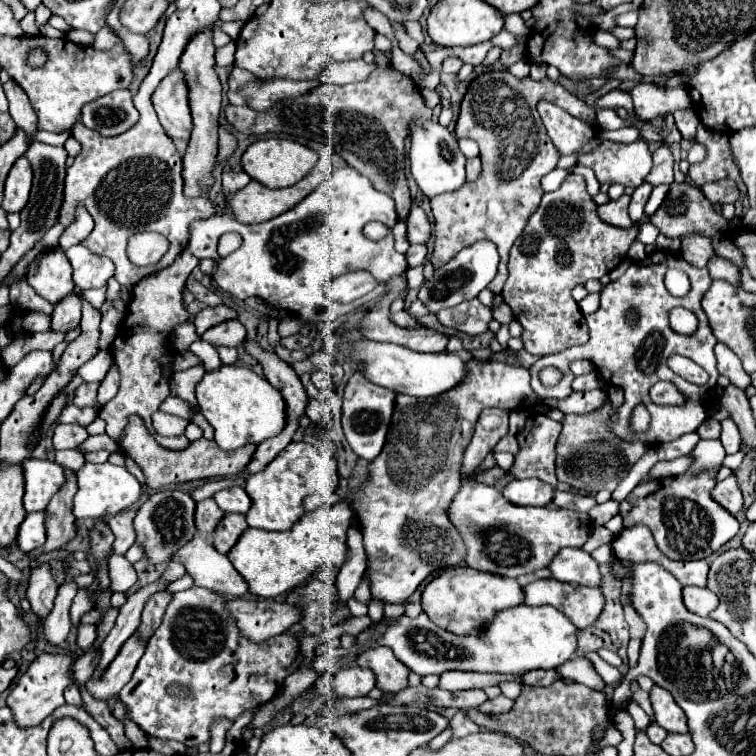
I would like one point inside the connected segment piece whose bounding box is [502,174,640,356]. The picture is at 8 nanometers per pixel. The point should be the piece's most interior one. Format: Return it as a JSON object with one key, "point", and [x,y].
{"point":[564,244]}

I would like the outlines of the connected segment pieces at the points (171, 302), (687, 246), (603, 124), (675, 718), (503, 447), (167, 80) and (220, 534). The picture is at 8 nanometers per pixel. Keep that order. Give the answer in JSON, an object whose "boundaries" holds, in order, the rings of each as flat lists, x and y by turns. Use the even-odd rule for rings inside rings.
{"boundaries":[[[184,250,182,254,176,256,176,260,170,266,148,274,132,288,132,300,128,304,126,318,112,344,114,360,120,366,120,374,122,374,120,390,108,404,100,408,100,418,106,420,106,434,116,442,120,442,120,434,128,422,128,416,138,414,144,418,148,430,154,434,160,446,170,450,180,450,190,444,184,434,170,438,158,436,152,428,152,414,170,396,170,376,176,356,176,352,170,346,170,338,172,338,172,330,188,320,188,312,182,304,182,288,186,284,188,274,196,266,198,266,198,258,188,250]],[[690,232,690,234,684,234,682,238,682,256,688,258,688,262,692,262,694,266,702,268,706,266,706,262,712,258,714,254,714,248,712,248,712,240,706,238,706,236,700,236,696,238,696,232]],[[598,109,596,119,599,127,606,130,620,130,630,126,630,120,624,120,613,109]],[[654,686,650,692,650,702,656,714,656,722,668,730,668,732,680,732,686,734,688,732,688,724,686,724,686,714,684,710,674,702,672,694,660,686]],[[504,436,498,444,496,444,496,448,494,448,494,452,508,452,508,454,512,454,512,456,516,456,518,454,518,442,516,442,516,438,514,436]],[[174,68,160,80,160,86,152,94,154,110,164,132,170,138,190,138,194,126,188,100,190,90,184,80,184,72,180,68]],[[226,514,224,522,220,522,220,530,212,534,212,546,220,554,228,554,246,528,248,528,246,514]]]}

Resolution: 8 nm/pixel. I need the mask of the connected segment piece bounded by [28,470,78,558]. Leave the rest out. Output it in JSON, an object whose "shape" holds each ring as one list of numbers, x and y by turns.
{"shape":[[64,470,64,472,66,472,66,486,62,486,60,494,56,494,46,508,46,512,48,512,46,542,42,546,34,548,32,552,28,552,30,558,36,558,46,552,54,552,54,550,66,546,76,536,76,530,74,530,76,518,72,514,72,500,78,490,78,484,76,484,76,476,72,470]]}

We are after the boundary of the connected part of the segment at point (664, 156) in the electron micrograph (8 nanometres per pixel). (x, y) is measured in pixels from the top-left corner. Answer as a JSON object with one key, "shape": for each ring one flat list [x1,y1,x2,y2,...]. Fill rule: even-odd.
{"shape":[[662,144,660,148,656,148,652,152,652,170,650,170,646,182,652,182,652,186,674,182,672,164,674,164,672,152,670,152,670,148,666,144]]}

